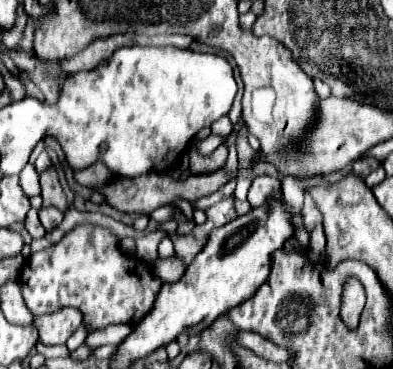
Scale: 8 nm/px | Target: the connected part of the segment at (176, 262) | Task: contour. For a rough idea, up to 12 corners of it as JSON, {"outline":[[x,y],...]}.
{"outline":[[175,255],[157,259],[153,273],[163,283],[175,283],[185,271]]}

